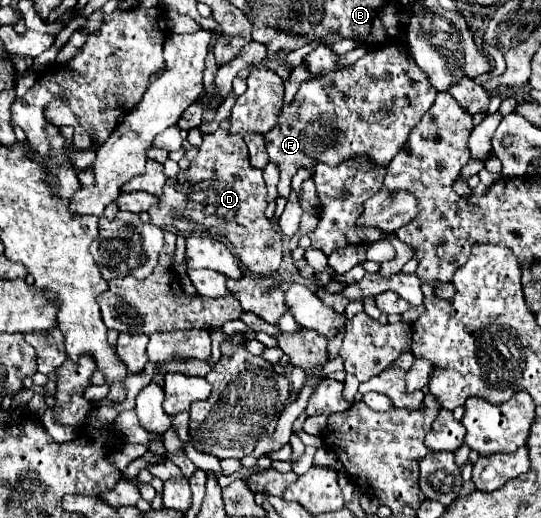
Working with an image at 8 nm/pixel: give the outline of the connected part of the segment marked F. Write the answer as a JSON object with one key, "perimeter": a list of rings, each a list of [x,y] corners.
{"perimeter":[[[395,45],[379,49],[377,53],[367,53],[351,67],[301,83],[295,101],[279,111],[275,127],[265,133],[271,163],[281,171],[277,185],[279,195],[289,197],[291,177],[297,169],[311,169],[317,161],[339,165],[345,157],[369,153],[373,161],[389,165],[401,151],[401,145],[405,145],[409,129],[429,111],[435,97],[437,91],[429,85],[413,57]]]}

